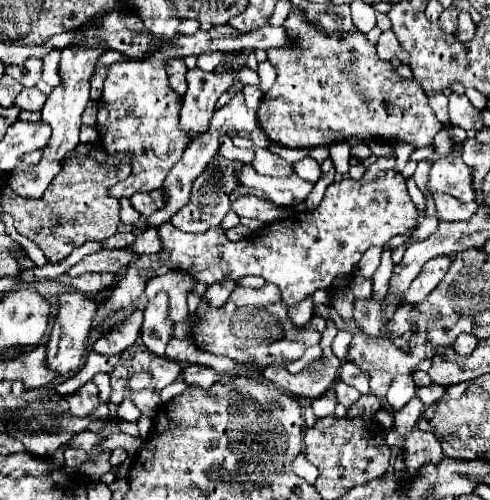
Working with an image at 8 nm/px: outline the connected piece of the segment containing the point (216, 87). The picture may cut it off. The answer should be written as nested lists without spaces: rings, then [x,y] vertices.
[[[241,66],[241,68],[223,68],[223,70],[215,70],[215,72],[203,72],[199,68],[193,68],[193,70],[187,70],[187,94],[183,96],[183,108],[181,108],[181,128],[189,132],[191,138],[195,138],[197,134],[205,132],[207,130],[207,124],[213,116],[213,110],[215,110],[215,102],[217,98],[227,92],[235,82],[243,82],[243,84],[253,84],[257,86],[259,84],[259,78],[257,78],[257,72],[253,72],[249,66]]]

